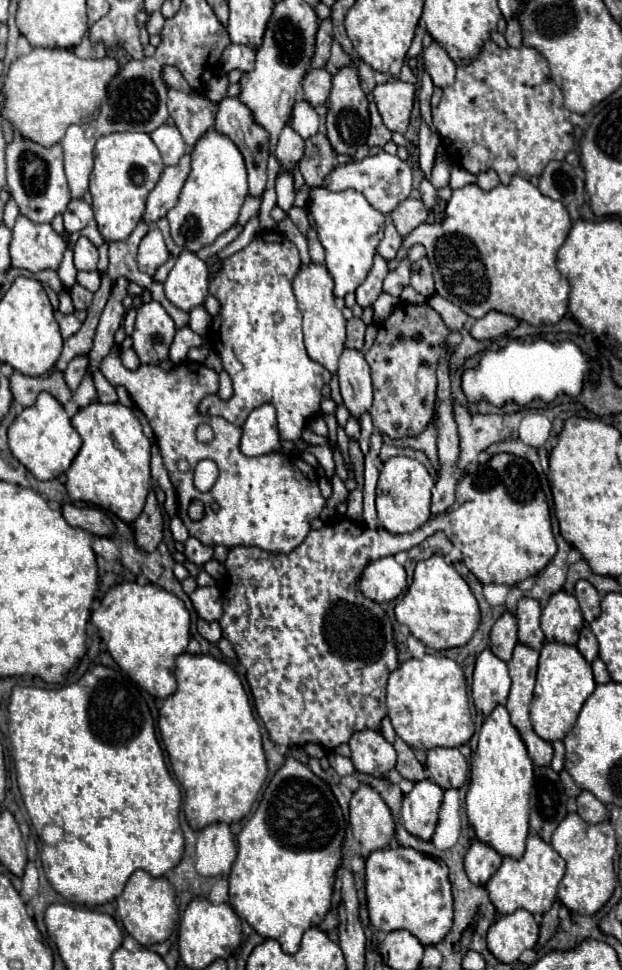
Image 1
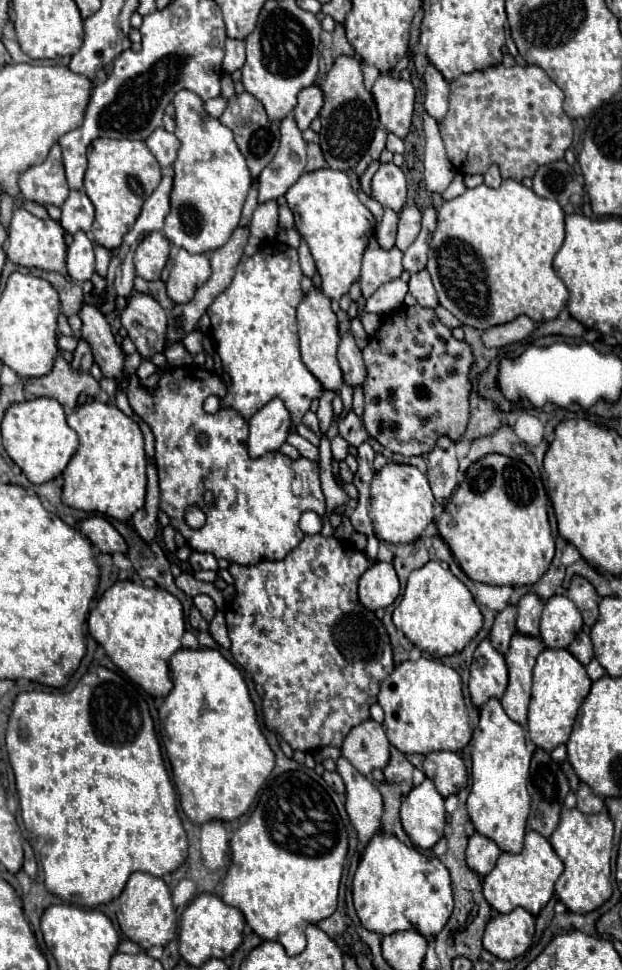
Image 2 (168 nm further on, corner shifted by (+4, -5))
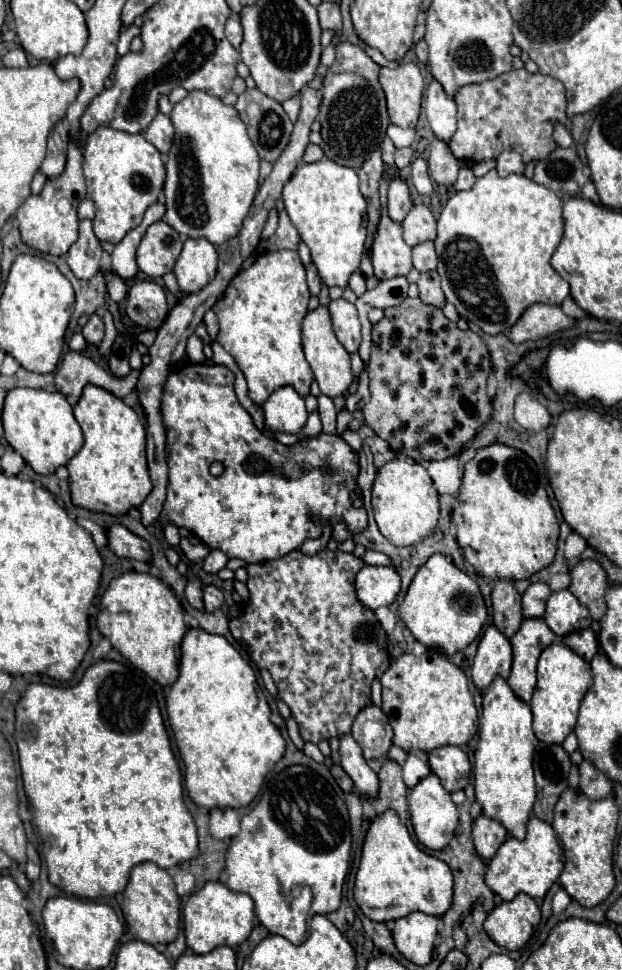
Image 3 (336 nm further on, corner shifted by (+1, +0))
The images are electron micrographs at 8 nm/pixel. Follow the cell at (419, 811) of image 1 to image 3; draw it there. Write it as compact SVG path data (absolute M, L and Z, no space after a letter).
M435 774L423 778L415 788L409 790L407 804L417 840L429 850L443 850L449 844L449 840L455 836L455 830L459 826L459 814L457 806L451 800L451 794L441 786L439 778Z

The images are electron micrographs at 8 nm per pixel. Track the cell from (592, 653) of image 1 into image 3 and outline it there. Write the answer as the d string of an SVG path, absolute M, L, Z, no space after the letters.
M591 628L579 630L579 632L571 632L571 634L563 636L563 644L569 646L573 652L577 652L587 662L591 662L591 658L599 652L597 638L595 638L595 632Z

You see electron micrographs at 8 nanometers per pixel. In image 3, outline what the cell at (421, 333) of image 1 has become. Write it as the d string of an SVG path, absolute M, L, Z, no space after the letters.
M407 298L403 304L399 304L395 308L387 308L385 310L385 318L379 320L377 324L373 324L373 344L371 344L371 360L369 360L371 400L363 408L365 422L399 456L413 458L413 460L425 460L425 462L427 460L445 460L445 458L451 458L451 456L459 454L467 446L467 442L477 434L479 426L485 424L491 418L491 414L493 414L493 404L491 404L491 398L487 396L487 378L489 376L491 376L491 356L489 356L489 350L487 350L485 342L473 330L459 330L457 324L451 322L451 320L447 320L445 314L439 308L427 306L419 298Z

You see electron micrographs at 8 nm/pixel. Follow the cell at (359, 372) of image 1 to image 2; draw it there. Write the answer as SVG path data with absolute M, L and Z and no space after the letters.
M338 311L338 321L340 321L340 333L342 333L342 341L338 347L338 363L344 373L344 385L350 385L352 389L356 389L358 385L364 383L364 377L366 377L362 351L356 347L352 335L348 333L348 315L344 311Z

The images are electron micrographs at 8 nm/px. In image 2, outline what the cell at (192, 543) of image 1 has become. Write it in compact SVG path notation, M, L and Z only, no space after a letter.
M192 551L188 563L192 565L194 571L200 571L200 569L212 569L212 571L218 571L218 563L216 563L216 557L214 557L212 553Z

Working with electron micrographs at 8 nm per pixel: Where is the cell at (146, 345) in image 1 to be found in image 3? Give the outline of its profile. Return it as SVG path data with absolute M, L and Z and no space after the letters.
M137 280L129 288L125 310L135 324L149 330L157 330L169 310L165 290L151 280Z

